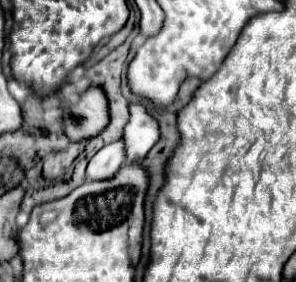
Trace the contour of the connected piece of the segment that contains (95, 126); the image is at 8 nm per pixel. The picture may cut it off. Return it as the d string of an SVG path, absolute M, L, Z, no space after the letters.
M89 87L79 95L79 103L63 107L65 135L77 143L97 137L109 125L109 99L103 87Z

